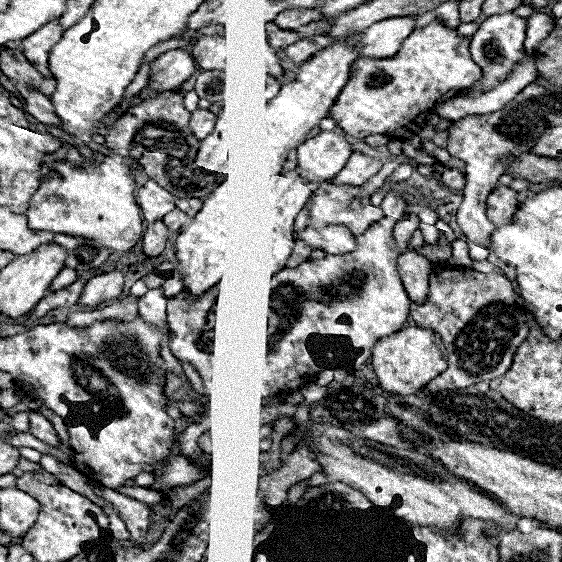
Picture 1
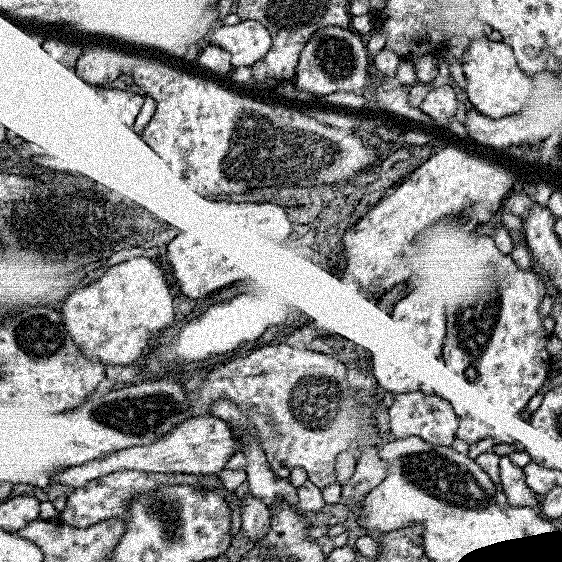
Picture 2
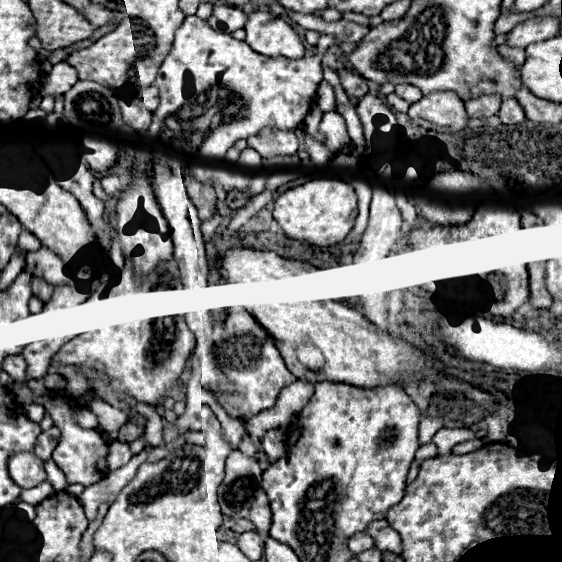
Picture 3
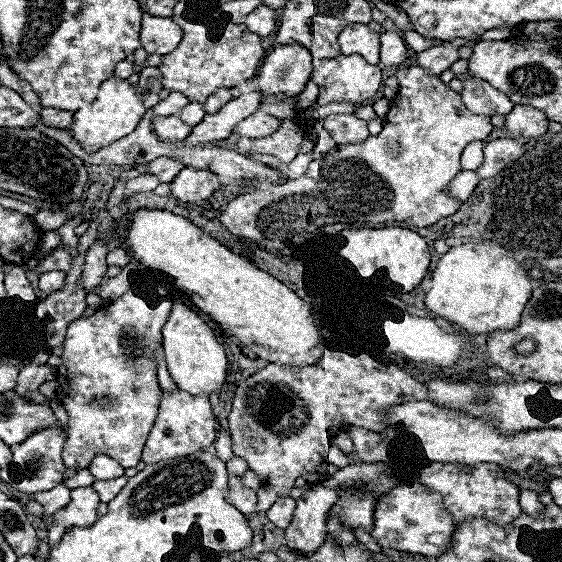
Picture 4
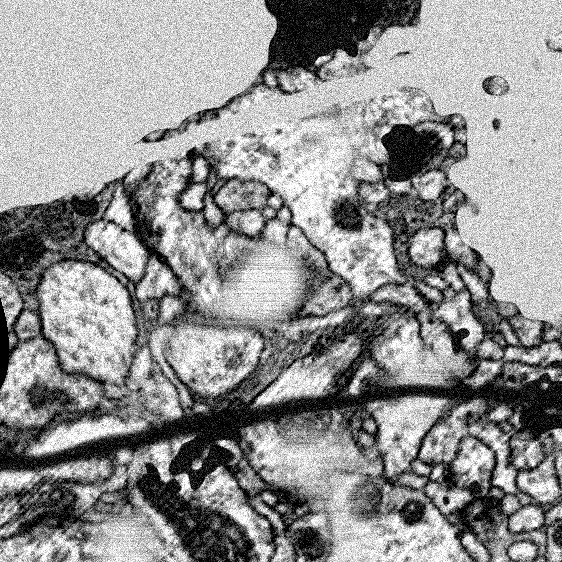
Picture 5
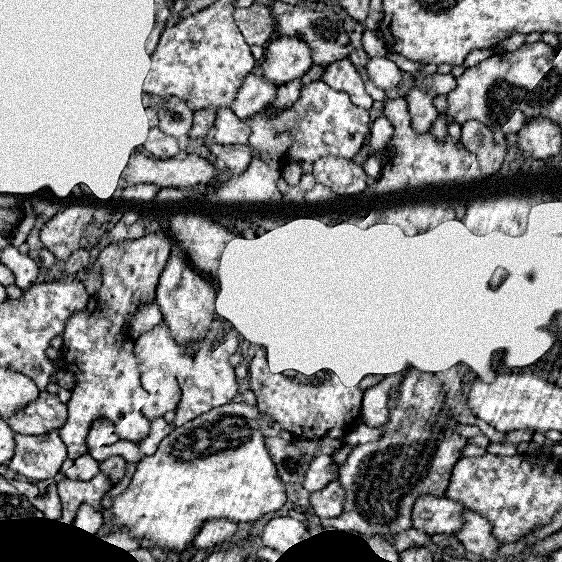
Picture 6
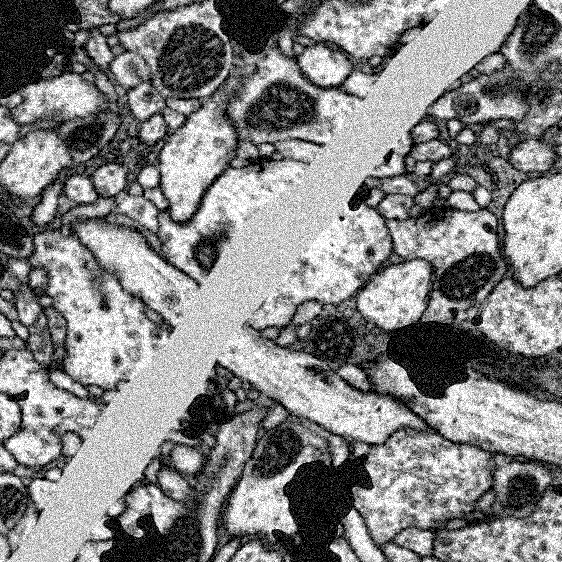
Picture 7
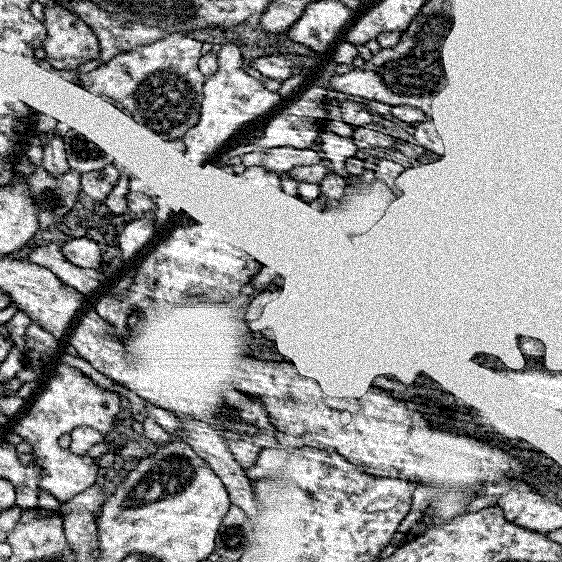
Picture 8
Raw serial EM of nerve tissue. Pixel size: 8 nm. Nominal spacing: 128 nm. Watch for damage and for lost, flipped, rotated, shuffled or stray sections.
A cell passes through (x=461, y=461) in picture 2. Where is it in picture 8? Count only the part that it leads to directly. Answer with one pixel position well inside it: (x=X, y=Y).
(x=179, y=527)

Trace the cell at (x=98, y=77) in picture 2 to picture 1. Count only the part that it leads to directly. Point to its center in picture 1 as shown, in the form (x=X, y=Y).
(x=502, y=206)

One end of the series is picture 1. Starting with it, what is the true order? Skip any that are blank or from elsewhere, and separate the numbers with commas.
1, 7, 8, 3, 5, 6, 4, 2

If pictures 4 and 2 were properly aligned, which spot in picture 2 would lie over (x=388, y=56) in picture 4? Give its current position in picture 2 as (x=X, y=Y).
(x=222, y=61)

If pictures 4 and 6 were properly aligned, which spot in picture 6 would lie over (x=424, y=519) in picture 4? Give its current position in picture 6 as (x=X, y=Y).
(x=457, y=497)

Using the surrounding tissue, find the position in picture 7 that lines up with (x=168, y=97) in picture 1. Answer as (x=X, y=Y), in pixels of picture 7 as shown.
(x=203, y=11)

